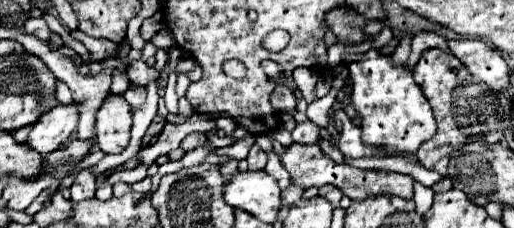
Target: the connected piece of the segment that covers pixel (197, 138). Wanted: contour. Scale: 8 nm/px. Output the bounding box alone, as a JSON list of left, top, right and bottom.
[181,133,207,151]

